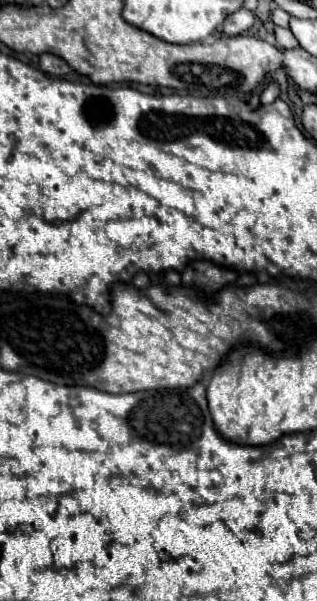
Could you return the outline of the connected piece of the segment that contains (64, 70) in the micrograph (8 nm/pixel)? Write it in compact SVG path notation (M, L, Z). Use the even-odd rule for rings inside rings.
M49 53L39 57L39 69L43 73L47 73L47 75L53 75L53 77L63 77L63 75L67 75L71 71L71 67L65 61L61 61L59 57L49 55Z

